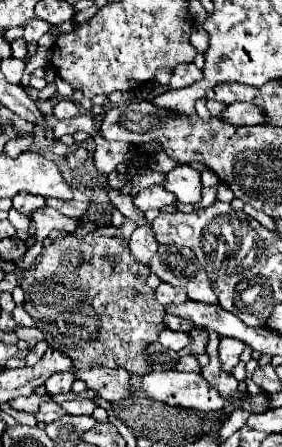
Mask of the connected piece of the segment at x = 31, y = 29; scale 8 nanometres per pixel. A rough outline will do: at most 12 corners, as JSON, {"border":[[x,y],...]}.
{"border":[[32,18],[24,28],[24,38],[38,42],[52,24]]}

